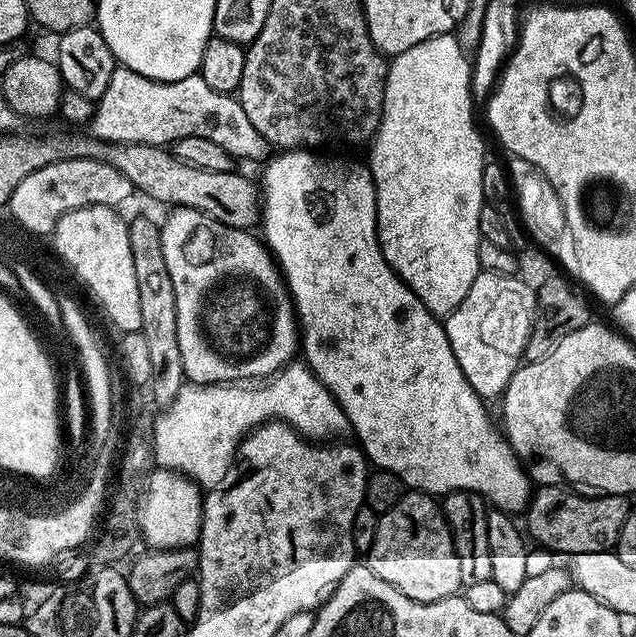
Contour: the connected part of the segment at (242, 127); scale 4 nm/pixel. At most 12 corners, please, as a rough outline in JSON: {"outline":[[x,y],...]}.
{"outline":[[116,66],[90,134],[173,145],[206,137],[232,160],[269,145],[234,94],[198,73],[162,83]]}

